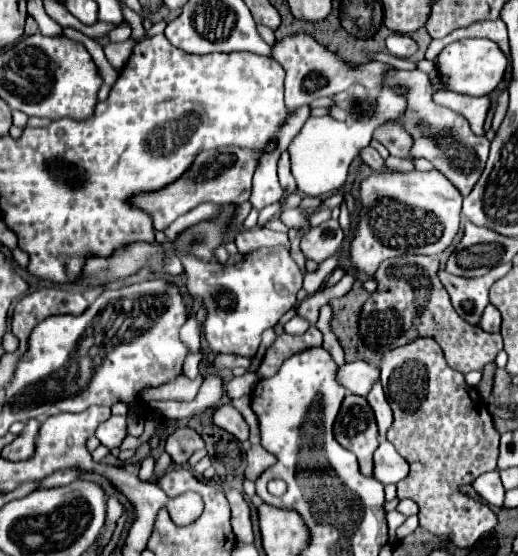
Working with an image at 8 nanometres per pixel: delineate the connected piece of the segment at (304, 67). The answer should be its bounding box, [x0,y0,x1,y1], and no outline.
[272,34,390,110]

